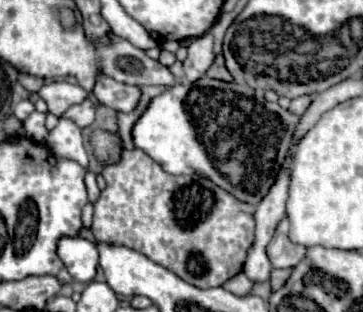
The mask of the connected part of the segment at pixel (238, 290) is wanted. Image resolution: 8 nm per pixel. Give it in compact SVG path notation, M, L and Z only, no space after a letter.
M240 272L238 276L234 276L234 278L230 278L230 280L224 284L224 288L230 290L230 292L234 292L236 296L246 296L246 294L250 294L252 286L254 286L254 282L252 282L246 274L242 274L242 272Z

